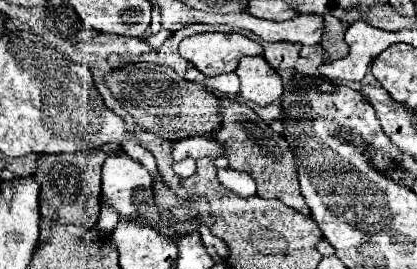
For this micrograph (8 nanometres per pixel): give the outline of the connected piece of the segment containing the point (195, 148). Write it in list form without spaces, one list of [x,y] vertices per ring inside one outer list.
[[[209,135],[209,137],[189,137],[189,141],[173,143],[173,161],[181,161],[181,159],[187,159],[187,157],[217,159],[217,157],[223,157],[223,147],[219,145],[219,141],[215,141],[213,135]]]

